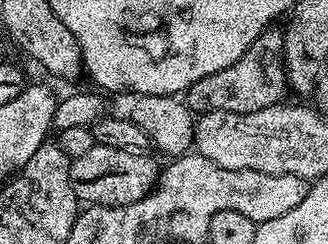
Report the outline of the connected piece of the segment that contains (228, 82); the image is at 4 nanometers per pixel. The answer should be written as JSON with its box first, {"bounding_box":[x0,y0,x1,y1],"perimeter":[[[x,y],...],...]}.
{"bounding_box":[184,25,288,113],"perimeter":[[[271,25],[248,45],[248,49],[228,69],[220,69],[200,81],[196,81],[184,93],[184,102],[191,112],[201,113],[203,111],[227,111],[228,113],[256,113],[256,109],[268,109],[272,105],[283,102],[288,95],[288,84],[286,81],[286,63],[282,59],[284,53],[283,32],[277,31],[277,26]]]}

